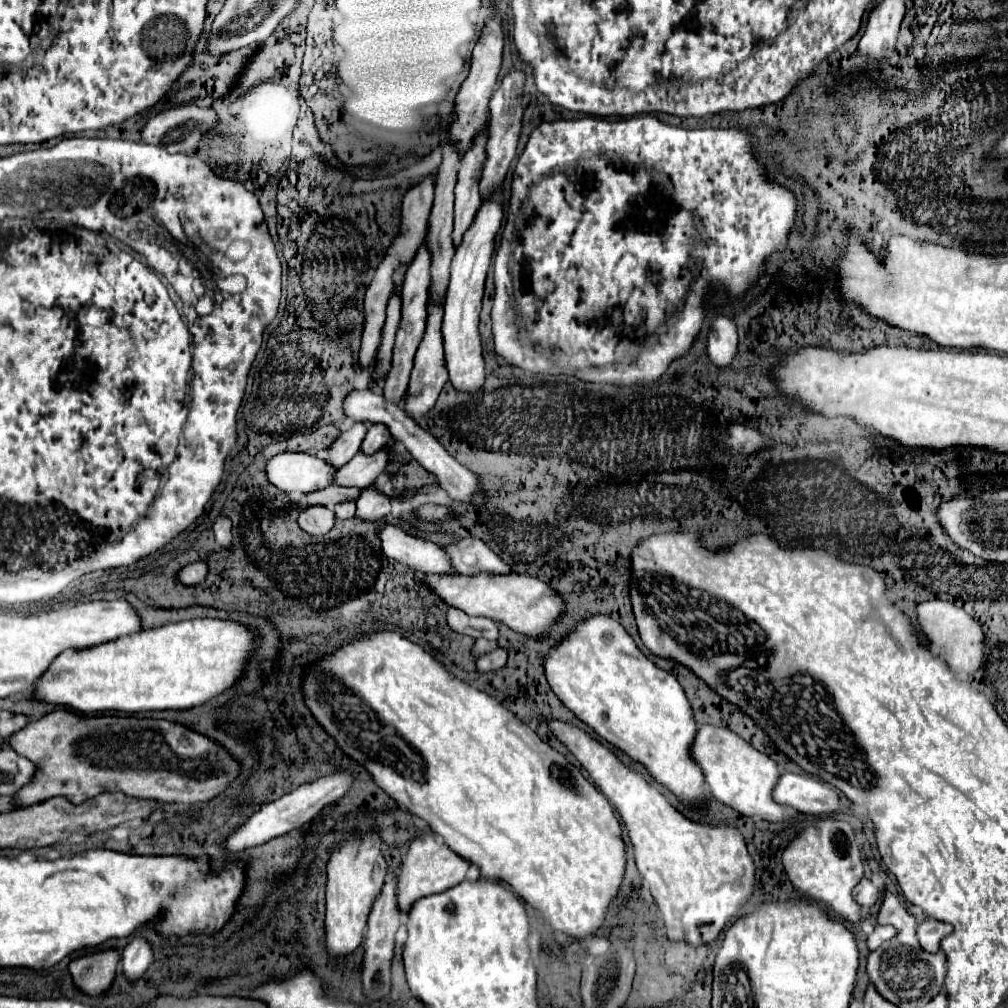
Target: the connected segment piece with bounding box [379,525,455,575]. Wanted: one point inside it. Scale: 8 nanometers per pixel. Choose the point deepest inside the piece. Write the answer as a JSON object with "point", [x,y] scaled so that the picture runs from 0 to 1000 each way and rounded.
{"point":[419,552]}

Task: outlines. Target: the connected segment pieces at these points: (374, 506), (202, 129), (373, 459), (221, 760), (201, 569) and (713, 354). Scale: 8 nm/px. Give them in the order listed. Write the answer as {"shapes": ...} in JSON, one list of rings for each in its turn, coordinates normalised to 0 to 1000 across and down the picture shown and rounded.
{"shapes":[[[[370,479],[354,495],[352,513],[358,517],[376,517],[376,515],[384,513],[386,507],[388,507],[388,495],[384,491],[380,491],[380,487],[374,479]]],[[[182,104],[166,108],[154,116],[150,116],[140,130],[140,136],[148,144],[156,144],[166,148],[168,152],[182,152],[189,154],[193,150],[193,144],[201,138],[203,132],[211,130],[217,124],[217,114],[209,106],[195,106],[195,104]]],[[[388,436],[378,447],[370,451],[362,451],[360,447],[356,447],[346,459],[338,463],[336,471],[332,471],[332,479],[340,483],[356,483],[356,485],[366,483],[372,477],[372,473],[386,463],[386,453],[392,447],[388,443],[394,443],[392,436]]],[[[64,701],[29,717],[15,731],[7,733],[7,741],[15,743],[19,749],[31,753],[37,759],[35,777],[17,785],[15,793],[23,799],[43,797],[51,791],[66,791],[72,797],[82,797],[102,785],[122,785],[130,791],[154,793],[162,797],[176,797],[182,801],[201,799],[217,791],[239,767],[237,755],[215,735],[199,729],[180,717],[164,713],[136,713],[136,711],[80,711]]],[[[195,557],[195,559],[189,559],[189,561],[182,563],[182,564],[178,566],[176,574],[178,574],[180,578],[184,578],[184,580],[197,580],[197,578],[201,578],[201,576],[205,574],[205,568],[207,568],[205,559]]],[[[711,313],[707,316],[701,350],[709,364],[723,364],[731,352],[731,326],[721,313]]]]}

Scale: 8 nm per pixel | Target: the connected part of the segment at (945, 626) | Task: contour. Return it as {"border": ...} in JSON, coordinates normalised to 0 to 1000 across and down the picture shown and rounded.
{"border":[[[916,596],[908,604],[910,616],[914,622],[914,628],[922,636],[924,642],[930,642],[932,652],[949,668],[963,670],[971,664],[975,654],[975,628],[973,622],[951,602],[943,598],[928,598],[928,596]]]}

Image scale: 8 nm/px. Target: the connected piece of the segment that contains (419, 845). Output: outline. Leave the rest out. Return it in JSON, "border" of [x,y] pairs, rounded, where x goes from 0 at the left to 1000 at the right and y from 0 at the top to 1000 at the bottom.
{"border":[[[424,826],[416,828],[408,836],[408,840],[398,856],[396,868],[394,868],[394,900],[396,900],[396,904],[406,906],[406,902],[410,900],[412,894],[447,882],[449,878],[459,874],[463,860],[465,860],[465,856],[459,856],[459,852],[455,852],[443,838],[432,836],[432,830],[428,830]]]}

